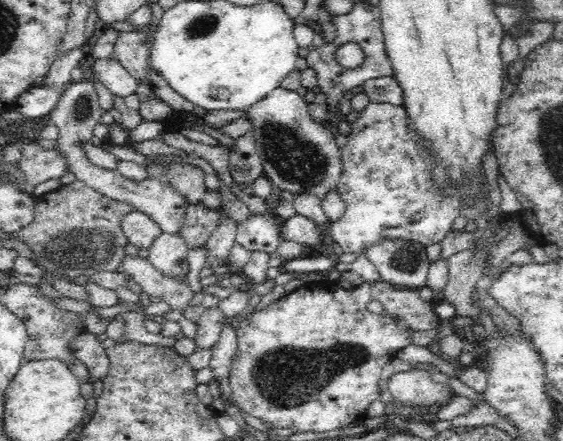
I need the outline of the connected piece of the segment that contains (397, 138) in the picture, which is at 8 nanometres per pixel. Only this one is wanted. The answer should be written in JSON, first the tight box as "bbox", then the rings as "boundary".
{"bbox":[331,102,461,283],"boundary":[[[370,102],[359,112],[359,117],[350,125],[350,133],[346,138],[346,144],[340,148],[342,156],[342,171],[336,187],[336,191],[346,209],[339,220],[331,224],[331,236],[338,242],[344,253],[353,254],[355,262],[345,264],[336,262],[334,268],[339,272],[357,272],[365,283],[374,283],[380,280],[377,267],[368,259],[368,248],[381,244],[384,240],[395,242],[413,242],[435,244],[441,242],[447,233],[452,230],[453,220],[457,218],[458,208],[461,203],[457,198],[439,198],[435,185],[431,183],[430,163],[423,157],[423,151],[419,149],[419,140],[414,134],[410,134],[407,127],[407,116],[402,105],[389,103]]]}

